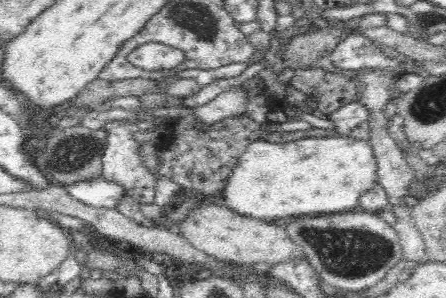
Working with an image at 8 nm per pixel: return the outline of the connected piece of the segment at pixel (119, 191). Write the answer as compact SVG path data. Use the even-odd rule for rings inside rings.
M79 179L73 185L66 188L69 196L83 204L95 208L115 208L125 196L125 188L117 182L100 179Z

